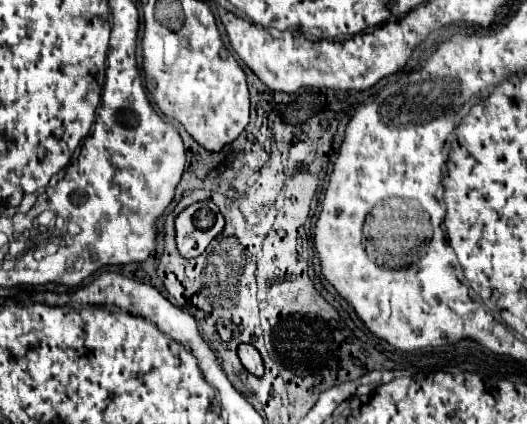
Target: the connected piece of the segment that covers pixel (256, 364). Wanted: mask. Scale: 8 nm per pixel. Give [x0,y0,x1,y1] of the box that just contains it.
[238,344,264,376]

